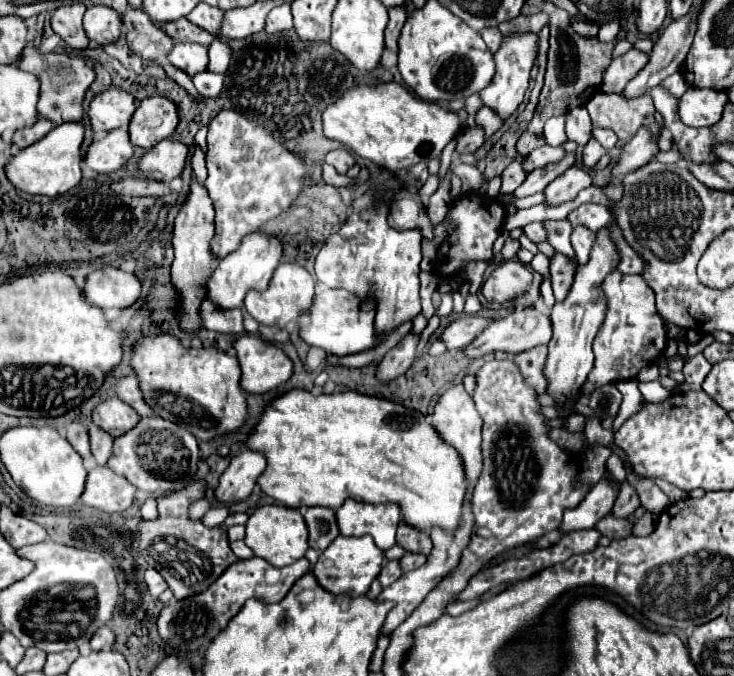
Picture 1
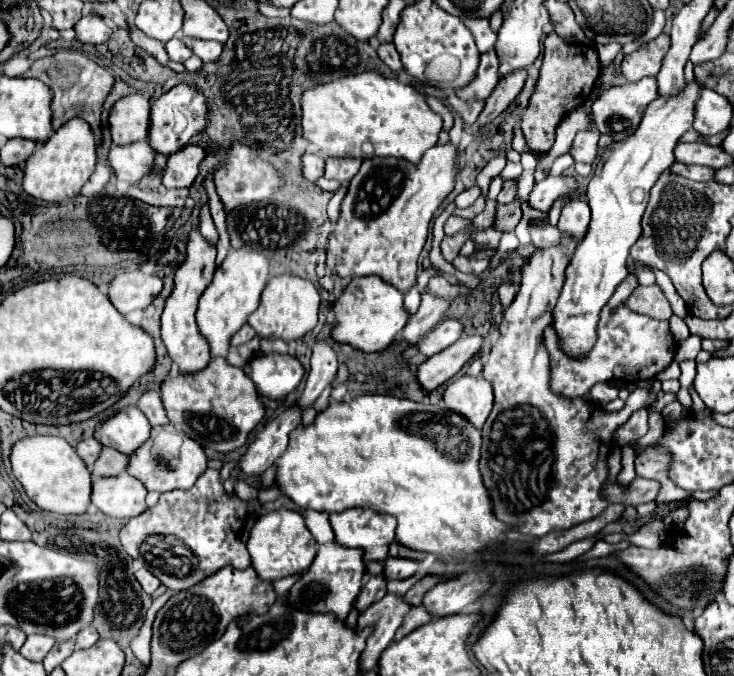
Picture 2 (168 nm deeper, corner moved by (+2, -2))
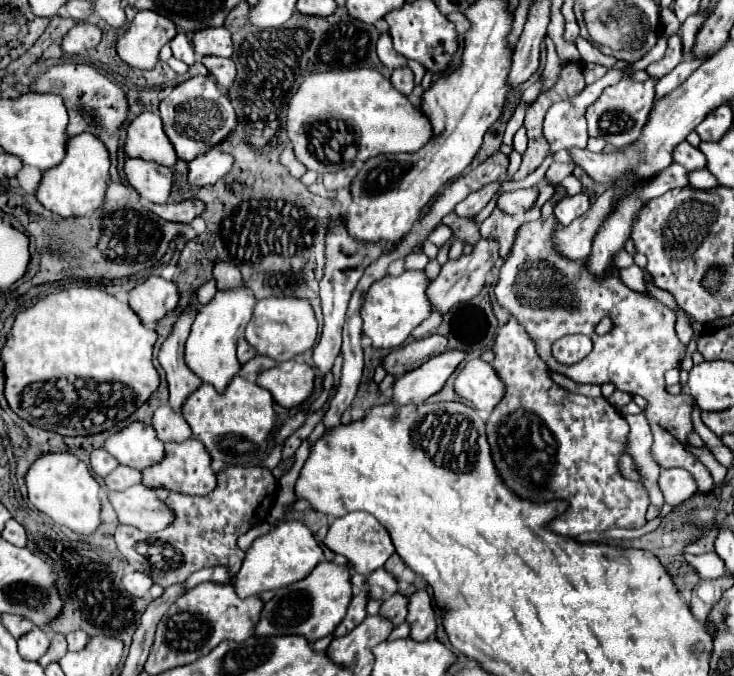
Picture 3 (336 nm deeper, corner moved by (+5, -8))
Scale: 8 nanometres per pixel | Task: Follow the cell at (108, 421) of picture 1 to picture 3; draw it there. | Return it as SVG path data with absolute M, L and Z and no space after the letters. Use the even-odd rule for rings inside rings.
M132 422L112 434L104 448L124 466L144 470L158 462L164 454L164 444L156 438L156 430L144 422Z

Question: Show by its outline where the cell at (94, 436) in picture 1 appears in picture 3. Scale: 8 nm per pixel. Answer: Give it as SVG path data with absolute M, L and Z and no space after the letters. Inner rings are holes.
M118 466L116 470L112 470L112 474L108 474L108 478L104 478L108 490L126 490L138 482L140 482L140 472L128 466Z

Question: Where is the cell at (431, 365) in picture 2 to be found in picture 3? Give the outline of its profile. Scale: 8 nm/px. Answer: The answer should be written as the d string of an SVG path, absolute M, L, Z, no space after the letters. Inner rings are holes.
M446 350L436 358L430 358L416 370L400 376L394 384L394 404L422 404L430 396L442 390L446 380L466 358L464 350Z

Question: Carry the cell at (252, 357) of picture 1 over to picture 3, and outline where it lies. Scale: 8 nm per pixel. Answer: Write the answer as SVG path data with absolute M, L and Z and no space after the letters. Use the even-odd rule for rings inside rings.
M286 360L256 376L256 384L264 386L276 404L294 408L302 404L314 390L314 368L298 360Z

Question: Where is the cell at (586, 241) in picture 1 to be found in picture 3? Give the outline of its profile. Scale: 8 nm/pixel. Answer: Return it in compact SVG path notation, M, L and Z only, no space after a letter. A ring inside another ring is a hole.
M576 194L570 198L562 198L556 208L554 208L554 216L562 222L562 224L570 224L574 218L580 218L580 214L586 214L590 206L590 200L586 194Z

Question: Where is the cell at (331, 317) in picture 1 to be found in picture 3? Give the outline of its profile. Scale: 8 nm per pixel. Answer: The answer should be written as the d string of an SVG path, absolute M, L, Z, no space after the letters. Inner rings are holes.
M406 270L400 276L384 276L368 288L368 298L360 308L360 318L362 318L362 334L372 340L372 348L376 350L398 348L410 336L410 332L432 314L432 308L424 294L426 286L428 280L424 272Z

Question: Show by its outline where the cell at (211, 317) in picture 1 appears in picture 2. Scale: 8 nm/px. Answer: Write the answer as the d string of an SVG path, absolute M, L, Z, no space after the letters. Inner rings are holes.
M245 324L237 334L235 334L235 340L233 340L233 346L241 346L241 344L245 344L245 342L249 342L249 340L253 340L255 338L255 330L249 326L249 324Z

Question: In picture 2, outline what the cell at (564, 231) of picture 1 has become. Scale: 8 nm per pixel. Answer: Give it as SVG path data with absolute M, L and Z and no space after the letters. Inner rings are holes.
M547 176L545 180L537 182L527 198L527 202L531 204L531 208L535 210L541 210L541 212L549 212L551 204L559 198L559 196L565 196L565 200L571 198L573 190L577 188L575 184L575 178L573 176Z

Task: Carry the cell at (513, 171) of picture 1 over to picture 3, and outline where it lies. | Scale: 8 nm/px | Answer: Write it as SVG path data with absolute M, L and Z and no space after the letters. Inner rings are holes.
M492 210L492 214L480 222L480 236L496 236L500 242L500 256L504 256L516 238L516 230L522 226L522 218L520 216L510 216L504 214L502 210Z

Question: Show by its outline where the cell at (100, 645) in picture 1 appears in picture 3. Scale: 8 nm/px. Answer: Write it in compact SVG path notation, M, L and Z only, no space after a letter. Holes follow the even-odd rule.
M72 632L72 634L66 636L66 640L68 640L68 650L70 652L78 652L88 644L90 636L86 636L84 632Z

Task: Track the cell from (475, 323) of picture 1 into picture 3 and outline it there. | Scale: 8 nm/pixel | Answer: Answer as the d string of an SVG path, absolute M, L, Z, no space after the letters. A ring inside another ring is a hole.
M430 334L422 340L410 342L398 350L392 350L386 358L384 358L384 368L388 374L406 374L418 366L422 366L426 360L430 360L436 354L442 354L446 350L448 340L440 334Z

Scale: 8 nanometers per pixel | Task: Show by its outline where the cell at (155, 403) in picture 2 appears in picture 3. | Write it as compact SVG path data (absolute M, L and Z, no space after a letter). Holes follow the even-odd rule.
M158 406L152 414L152 426L158 434L160 440L176 440L176 442L182 442L186 438L192 436L190 432L190 426L186 424L186 420L176 414L170 406Z

